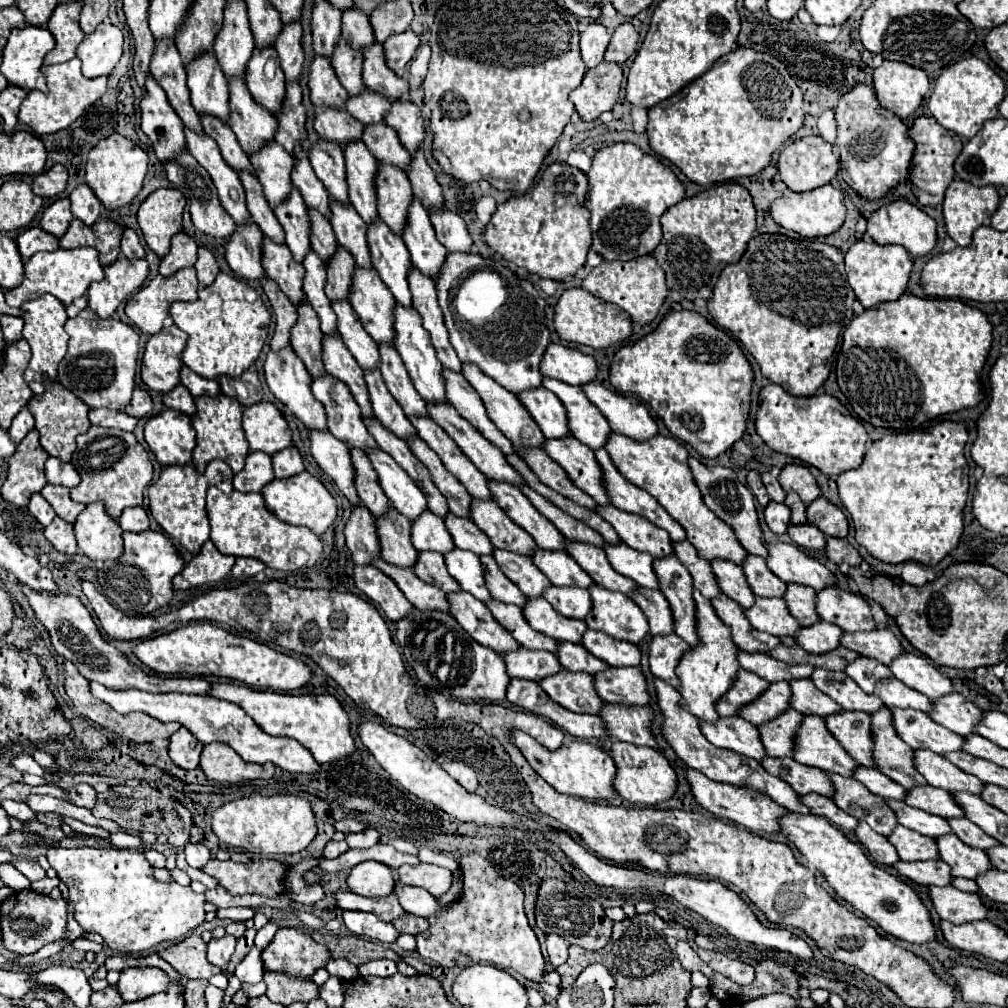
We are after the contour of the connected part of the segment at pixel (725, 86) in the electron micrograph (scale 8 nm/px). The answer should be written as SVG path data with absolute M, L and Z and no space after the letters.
M738 47L720 57L702 77L680 89L676 95L650 107L646 135L654 153L674 163L690 177L690 181L710 187L714 183L760 173L770 163L772 153L802 127L802 121L802 91L790 77L786 65L770 53Z

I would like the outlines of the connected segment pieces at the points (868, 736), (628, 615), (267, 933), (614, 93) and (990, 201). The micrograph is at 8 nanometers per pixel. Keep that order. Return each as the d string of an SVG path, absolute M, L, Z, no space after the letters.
M842 711L826 719L830 733L840 741L840 745L862 765L876 767L874 761L874 735L870 725L870 715L862 711Z
M594 585L590 595L592 609L584 619L590 629L628 643L640 643L648 635L648 619L630 597L600 585Z
M274 921L266 923L266 925L256 933L256 947L266 947L266 945L272 941L276 929L278 929L278 925L276 925Z
M602 61L594 69L588 69L582 83L570 93L570 101L576 105L578 115L584 121L594 121L600 113L610 111L618 101L622 83L622 67L618 63Z
M954 179L944 197L944 223L948 235L966 247L972 241L972 233L980 225L988 225L996 211L1000 195L996 187L974 187L962 179Z

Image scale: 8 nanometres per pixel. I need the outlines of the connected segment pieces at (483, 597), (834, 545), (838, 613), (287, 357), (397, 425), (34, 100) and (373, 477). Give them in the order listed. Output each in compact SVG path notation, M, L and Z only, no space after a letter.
M454 549L452 553L446 553L444 559L448 565L448 573L460 583L460 587L466 593L474 595L476 599L480 599L484 603L494 599L486 587L484 567L476 553L470 553L464 549Z
M826 537L826 555L832 563L848 563L848 565L860 565L862 557L860 553L846 541L838 537Z
M830 587L816 595L816 609L824 621L838 625L846 633L876 629L872 609L862 597L842 591L840 587Z
M284 349L282 353L274 353L270 351L268 357L266 357L266 365L264 365L264 371L266 371L266 383L270 387L270 391L274 393L276 399L280 399L310 431L328 431L328 425L326 425L326 413L320 405L320 401L316 397L312 397L310 393L310 381L312 381L312 375L306 371L304 363L296 357L296 353L292 349Z
M370 371L364 373L366 385L368 385L368 393L370 393L370 403L372 409L376 413L376 417L380 419L380 423L390 429L396 437L408 441L408 437L416 437L414 425L410 423L410 419L402 413L402 407L394 401L394 397L390 395L382 375L378 371Z
M78 57L60 63L60 65L44 65L42 75L46 77L48 83L48 93L42 91L30 91L20 107L18 119L20 123L28 125L36 135L46 135L46 133L56 133L60 129L66 129L70 123L74 123L86 107L90 107L94 101L98 101L106 93L106 77L96 77L88 79L80 73L80 61Z
M354 449L350 451L356 467L356 489L364 507L374 517L384 517L390 511L390 501L378 483L378 473L374 471L370 459L364 453L354 453Z

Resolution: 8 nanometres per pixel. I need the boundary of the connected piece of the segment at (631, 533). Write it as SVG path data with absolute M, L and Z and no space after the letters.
M612 505L598 507L598 515L602 515L616 529L620 539L628 547L632 547L636 551L646 551L654 559L664 559L664 557L674 555L670 535L664 529L646 521L644 517L620 511Z

